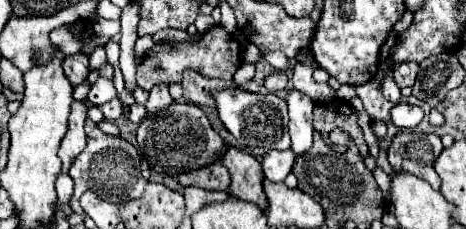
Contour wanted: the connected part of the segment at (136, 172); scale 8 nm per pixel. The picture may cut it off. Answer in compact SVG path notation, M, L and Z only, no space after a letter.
M85 121L85 133L87 133L87 147L83 149L81 155L75 157L71 165L71 177L75 181L75 191L71 195L71 209L75 213L81 213L79 207L79 197L85 191L97 193L101 199L107 199L111 203L121 203L133 197L141 197L147 181L141 177L141 155L139 151L127 143L121 137L105 135L93 121Z

